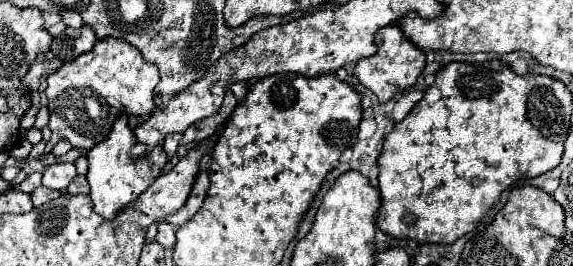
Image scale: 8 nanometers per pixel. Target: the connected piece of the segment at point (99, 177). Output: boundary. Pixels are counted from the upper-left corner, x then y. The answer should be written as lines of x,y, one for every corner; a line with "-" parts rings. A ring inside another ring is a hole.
126,113
118,115
110,135
102,143
98,143
98,147
90,149
86,157
90,163
86,179
90,183
90,197
94,203
94,211
104,219
114,219
120,209
136,201
136,197
144,191
144,187
150,187
150,183
162,173
168,161
162,145
156,145
152,151
148,151
146,145
140,145
136,141
132,129
128,127

